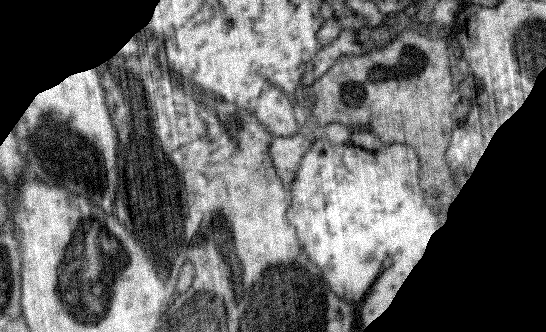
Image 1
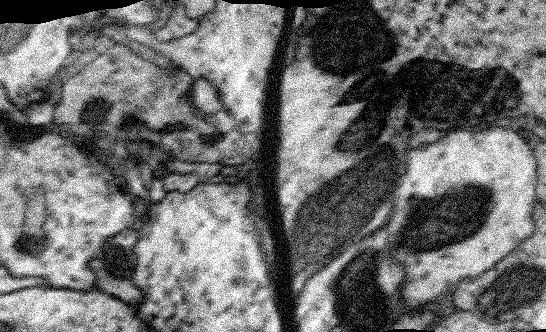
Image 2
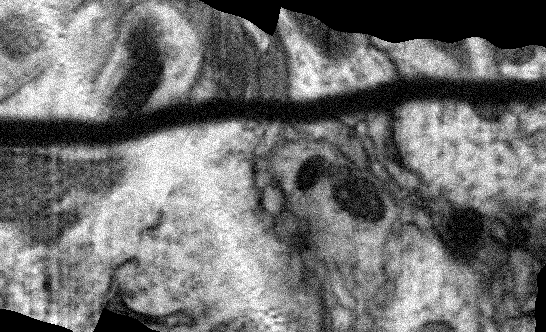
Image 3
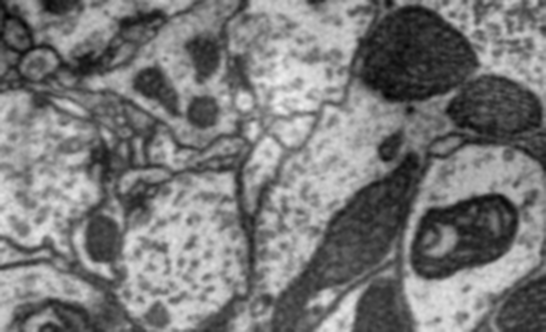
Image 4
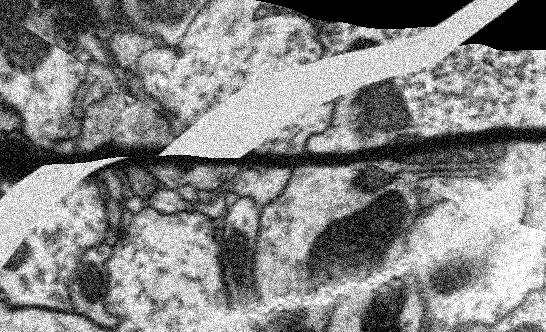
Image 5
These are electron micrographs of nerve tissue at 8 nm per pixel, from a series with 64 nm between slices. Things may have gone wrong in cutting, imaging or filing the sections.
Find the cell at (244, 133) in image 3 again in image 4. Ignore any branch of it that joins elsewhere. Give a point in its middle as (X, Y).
(293, 132)

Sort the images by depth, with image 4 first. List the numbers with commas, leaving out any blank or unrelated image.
4, 1, 2, 5, 3

